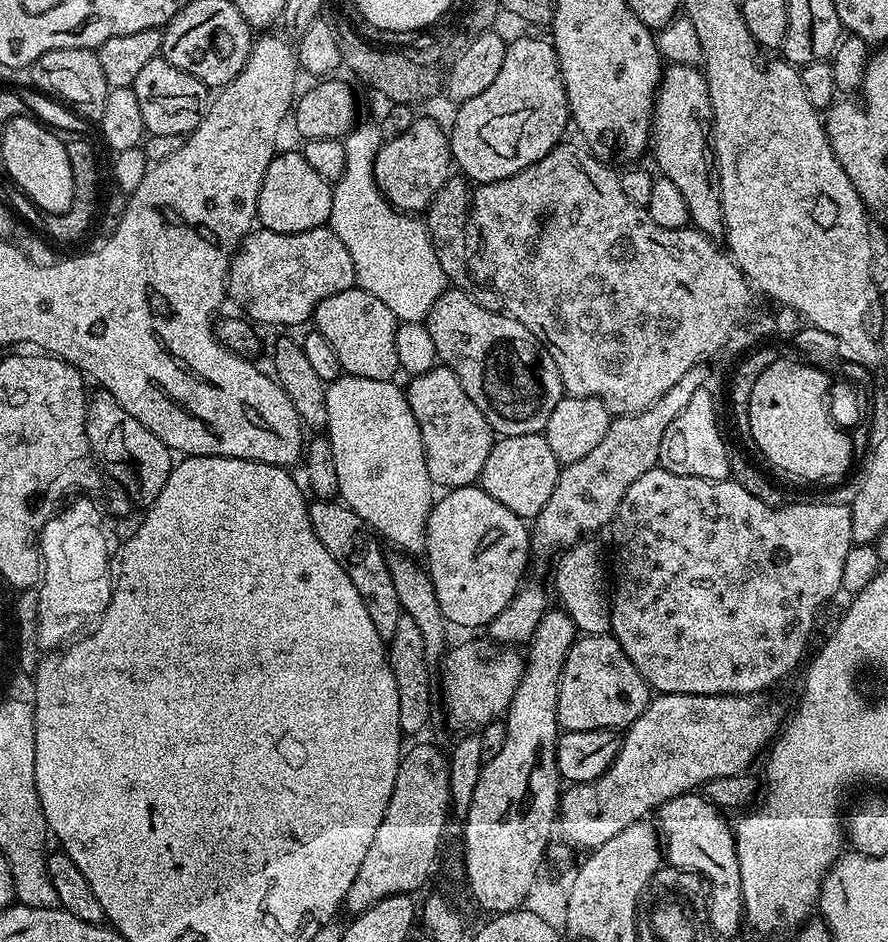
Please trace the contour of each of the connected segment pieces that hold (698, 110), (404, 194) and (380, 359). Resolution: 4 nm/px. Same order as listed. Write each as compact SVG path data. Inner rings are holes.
M669 63L663 69L660 78L660 87L656 90L656 105L652 108L652 130L650 133L650 152L656 155L656 164L659 175L670 178L674 186L678 186L679 192L686 198L686 207L690 210L691 227L696 228L704 236L720 238L724 235L724 215L722 214L722 194L720 193L720 176L716 173L716 153L712 150L712 107L710 106L710 94L706 86L706 78L699 67L690 64Z
M416 118L404 134L392 140L385 140L378 150L374 162L374 178L383 194L402 212L420 214L427 209L428 203L442 190L453 171L452 146L450 136L432 120Z
M359 286L326 298L316 307L314 317L315 331L321 332L326 342L334 346L341 369L349 376L375 380L392 380L397 375L400 366L398 350L394 350L397 323L390 306Z

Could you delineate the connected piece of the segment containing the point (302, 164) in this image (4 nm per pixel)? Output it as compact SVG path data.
M303 151L283 152L273 156L262 178L256 203L256 220L259 227L282 234L298 234L325 227L330 218L333 185L310 167Z

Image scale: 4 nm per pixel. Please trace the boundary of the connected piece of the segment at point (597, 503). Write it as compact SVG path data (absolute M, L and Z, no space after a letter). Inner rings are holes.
M696 364L646 410L615 417L606 430L606 438L602 438L602 442L598 442L598 446L594 446L586 458L578 458L578 462L561 467L554 494L550 494L546 506L542 506L530 524L530 548L535 555L537 552L540 556L555 557L561 550L567 550L591 537L588 536L591 532L599 528L607 529L611 525L622 498L626 498L626 490L630 490L630 485L638 482L646 470L657 467L662 434L666 434L670 422L682 414L694 390L709 383L706 369L704 364Z

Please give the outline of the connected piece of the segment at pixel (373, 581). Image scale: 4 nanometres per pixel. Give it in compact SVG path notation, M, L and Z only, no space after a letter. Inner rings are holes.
M313 499L309 503L308 513L314 534L318 534L318 542L322 542L327 552L334 554L338 563L343 564L346 574L350 574L350 582L354 582L358 589L362 602L366 602L366 611L370 614L370 622L374 622L374 630L378 630L385 642L391 641L394 626L398 626L398 618L402 613L385 553L380 553L381 541L370 531L368 523L358 518L358 514L354 514L354 510L350 510L339 499Z

